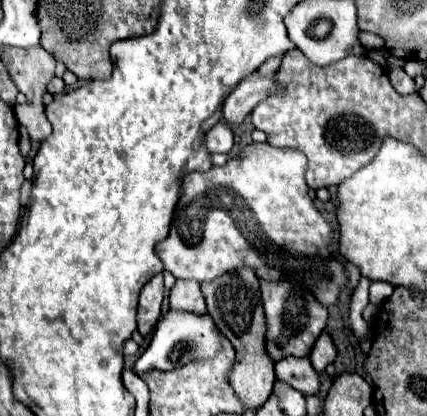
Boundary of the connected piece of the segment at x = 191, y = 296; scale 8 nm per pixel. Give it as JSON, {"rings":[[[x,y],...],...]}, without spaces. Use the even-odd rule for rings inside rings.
{"rings":[[[177,280],[175,286],[171,288],[169,300],[171,300],[171,308],[207,314],[205,298],[203,298],[199,284],[195,280]]]}

